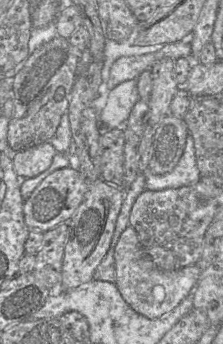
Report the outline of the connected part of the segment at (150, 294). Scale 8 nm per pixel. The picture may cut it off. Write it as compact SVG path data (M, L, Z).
M128 226L121 234L114 251L116 280L115 285L126 303L138 314L148 319L157 319L170 313L189 295L196 286L201 269L198 264L186 266L176 271L164 271L147 256L143 250L138 233Z

